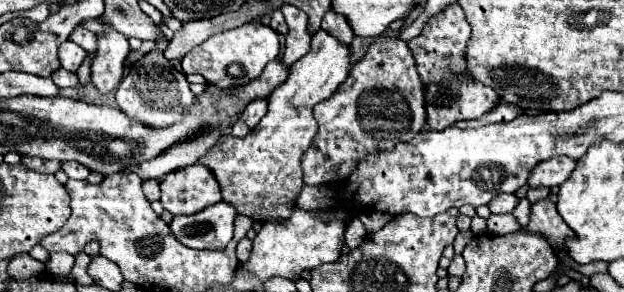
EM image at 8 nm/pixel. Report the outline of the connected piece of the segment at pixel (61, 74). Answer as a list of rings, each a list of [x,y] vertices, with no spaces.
[[[57,69],[55,73],[51,73],[51,79],[55,81],[55,85],[59,87],[75,87],[79,81],[77,81],[77,75],[71,73],[71,71],[65,71],[65,69]]]

